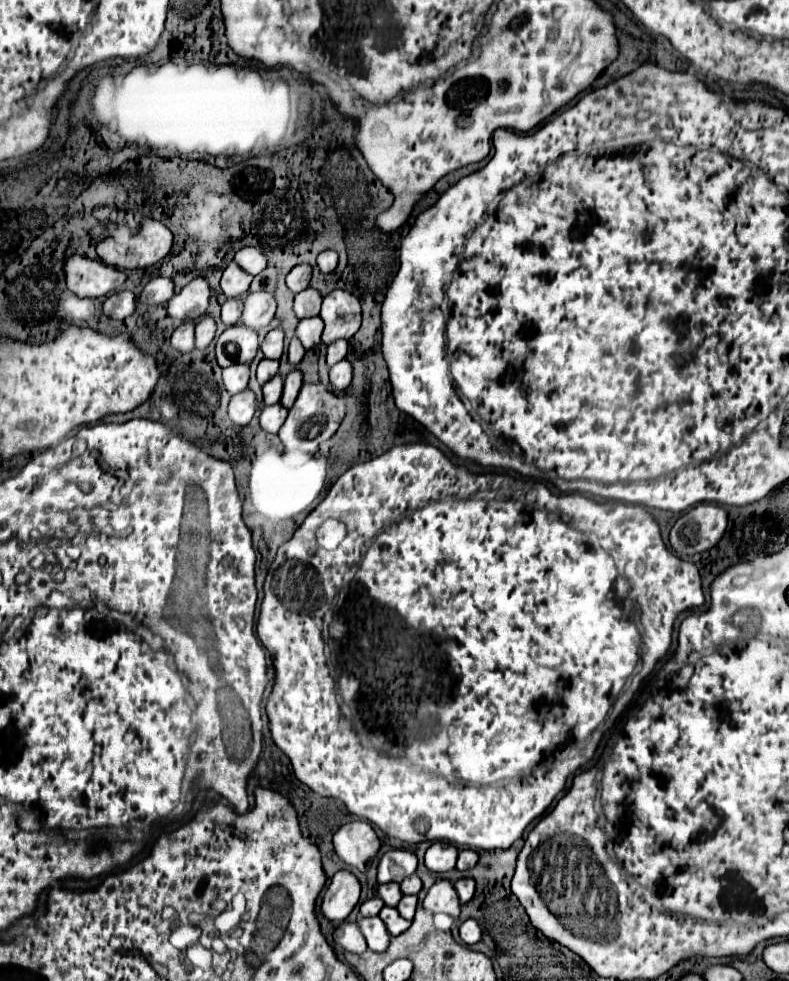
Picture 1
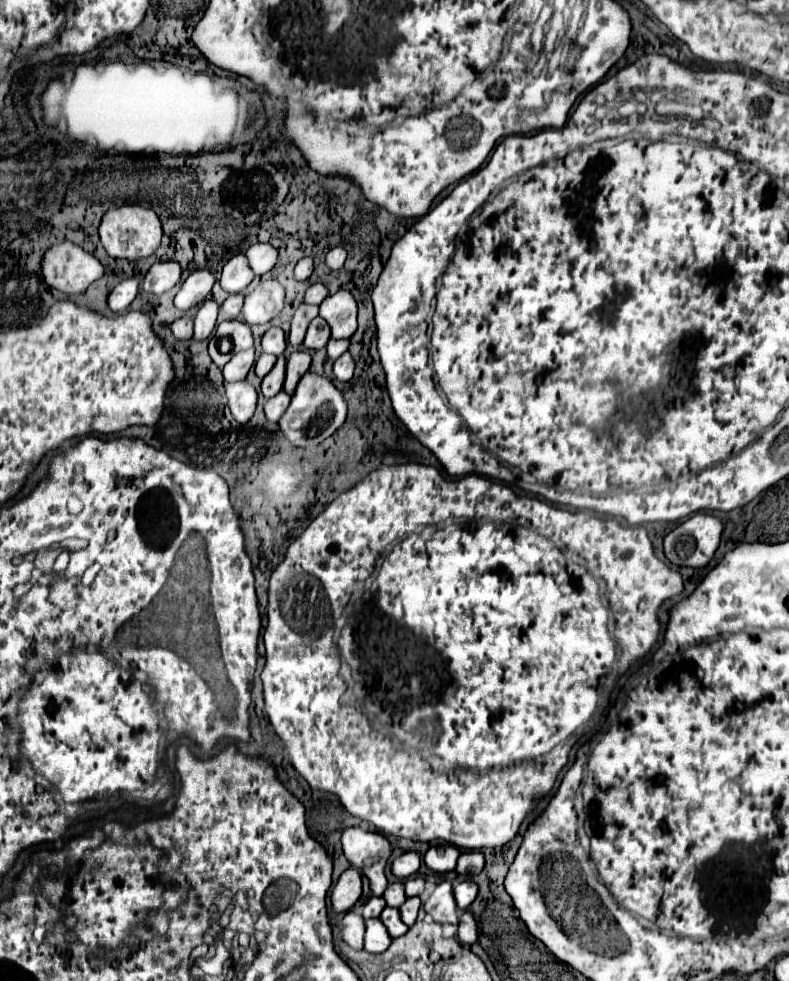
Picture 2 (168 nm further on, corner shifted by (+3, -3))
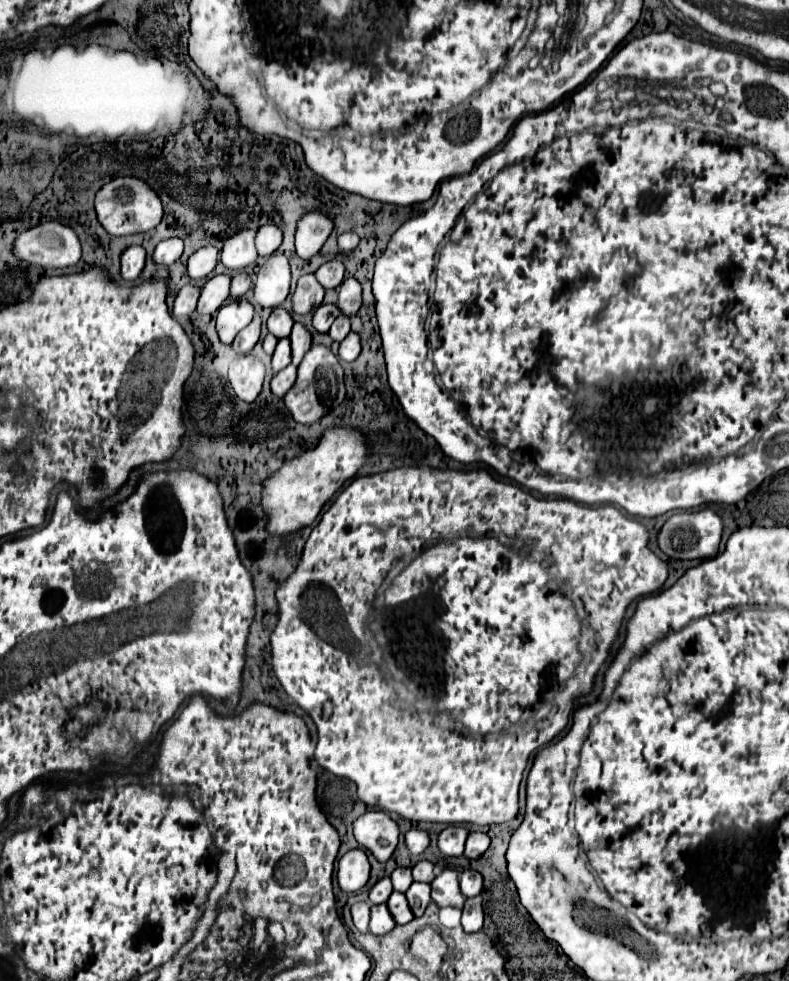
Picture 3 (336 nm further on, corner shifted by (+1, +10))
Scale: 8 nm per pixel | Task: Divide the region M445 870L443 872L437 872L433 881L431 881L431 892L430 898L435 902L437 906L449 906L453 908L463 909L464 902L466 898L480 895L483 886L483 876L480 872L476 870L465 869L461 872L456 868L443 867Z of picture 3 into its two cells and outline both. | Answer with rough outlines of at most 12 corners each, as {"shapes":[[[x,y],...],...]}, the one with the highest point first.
{"shapes":[[[443,867],[431,881],[430,898],[437,906],[463,909],[456,868]],[[476,870],[459,872],[460,890],[470,898],[480,895],[483,876]]]}

